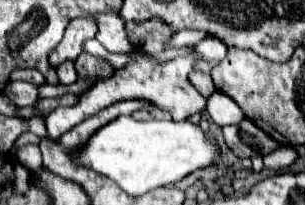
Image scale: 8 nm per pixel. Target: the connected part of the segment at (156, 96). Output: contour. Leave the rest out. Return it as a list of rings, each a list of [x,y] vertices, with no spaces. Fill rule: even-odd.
[[[136,56],[134,62],[130,62],[126,68],[116,70],[110,78],[102,78],[98,80],[98,84],[94,84],[90,90],[86,90],[78,102],[70,108],[56,108],[54,112],[48,114],[46,118],[46,128],[48,128],[48,136],[52,140],[60,138],[64,132],[68,132],[72,126],[80,124],[82,120],[86,120],[88,116],[94,116],[96,112],[100,112],[102,108],[110,106],[112,102],[124,100],[124,98],[140,98],[140,100],[148,100],[164,110],[168,110],[172,114],[172,120],[190,120],[194,114],[204,110],[204,98],[200,96],[200,92],[192,86],[192,82],[188,80],[188,74],[194,68],[194,58],[176,58],[168,64],[154,64],[152,60],[144,58],[144,56]]]

